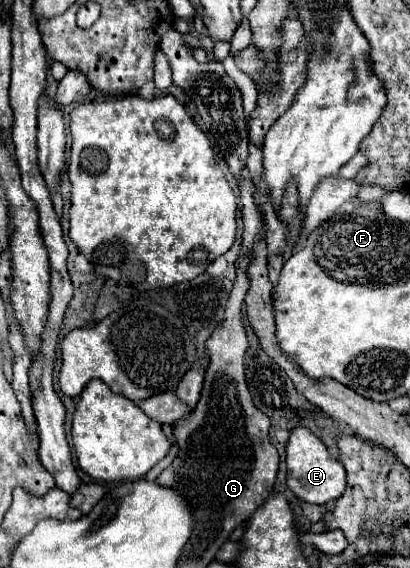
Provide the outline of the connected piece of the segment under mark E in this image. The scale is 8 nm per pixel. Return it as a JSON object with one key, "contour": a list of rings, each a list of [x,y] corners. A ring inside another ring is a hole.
{"contour":[[[295,427],[287,441],[287,485],[289,489],[303,501],[325,505],[335,501],[343,495],[347,481],[345,481],[345,467],[333,459],[327,447],[305,427]]]}

